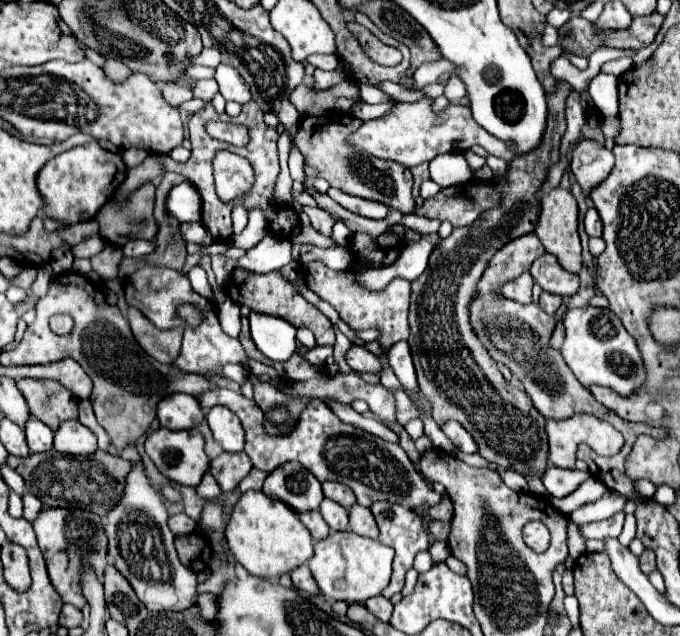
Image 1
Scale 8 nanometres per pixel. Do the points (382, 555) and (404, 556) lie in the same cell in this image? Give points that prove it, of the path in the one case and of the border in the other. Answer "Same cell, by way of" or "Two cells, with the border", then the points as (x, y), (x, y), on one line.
Two cells, with the border (378, 540), (382, 544), (395, 549), (392, 577), (382, 594)

